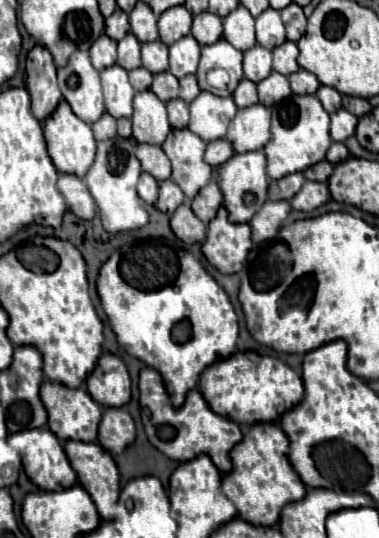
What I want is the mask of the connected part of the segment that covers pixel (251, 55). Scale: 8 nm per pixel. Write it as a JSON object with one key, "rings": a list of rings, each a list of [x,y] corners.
{"rings":[[[256,44],[254,48],[244,52],[244,76],[252,82],[260,82],[272,74],[272,52],[266,48],[260,48]]]}

